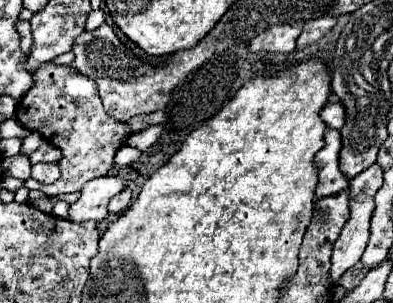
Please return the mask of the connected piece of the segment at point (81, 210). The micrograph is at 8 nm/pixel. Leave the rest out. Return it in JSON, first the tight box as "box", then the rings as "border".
{"box":[68,175,126,223],"border":[[[104,175],[104,177],[92,179],[90,183],[86,183],[82,187],[80,199],[74,205],[70,205],[68,219],[76,221],[76,223],[84,223],[84,221],[100,223],[100,221],[104,221],[108,215],[108,209],[106,209],[108,201],[124,189],[126,189],[126,181],[120,177]]]}

